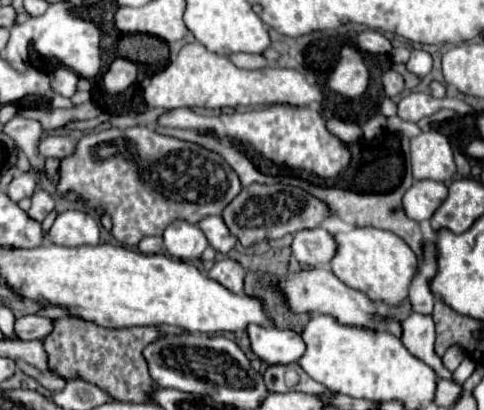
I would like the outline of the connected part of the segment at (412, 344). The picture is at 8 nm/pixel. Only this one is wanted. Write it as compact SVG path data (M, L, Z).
M413 312L403 322L401 342L405 344L405 348L413 356L417 356L425 364L429 364L437 372L439 378L445 378L447 376L447 370L441 364L441 358L433 350L433 344L435 344L435 324L433 324L433 318L431 316Z

